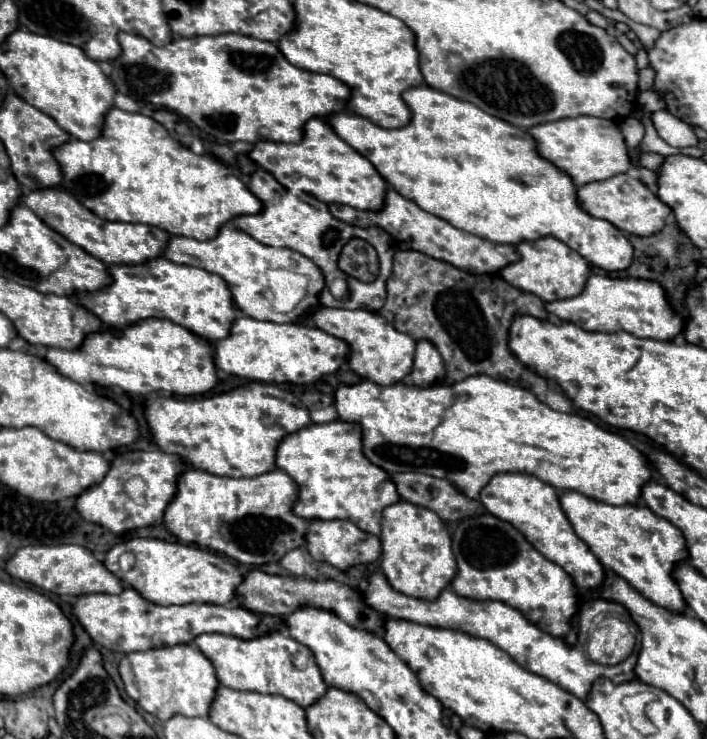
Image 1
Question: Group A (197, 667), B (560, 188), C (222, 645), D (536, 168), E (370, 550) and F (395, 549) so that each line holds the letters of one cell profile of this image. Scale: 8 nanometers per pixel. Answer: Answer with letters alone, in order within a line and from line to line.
A
B D
C
E
F

